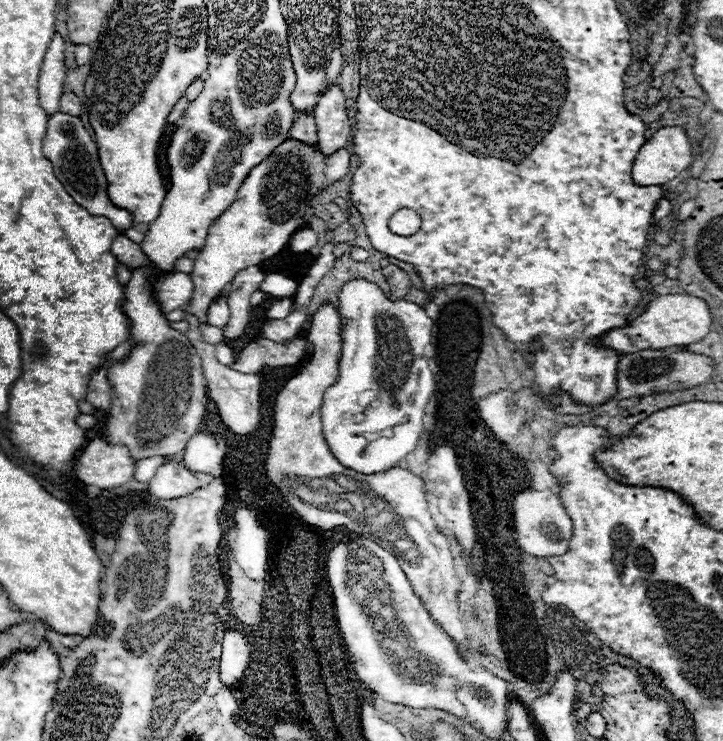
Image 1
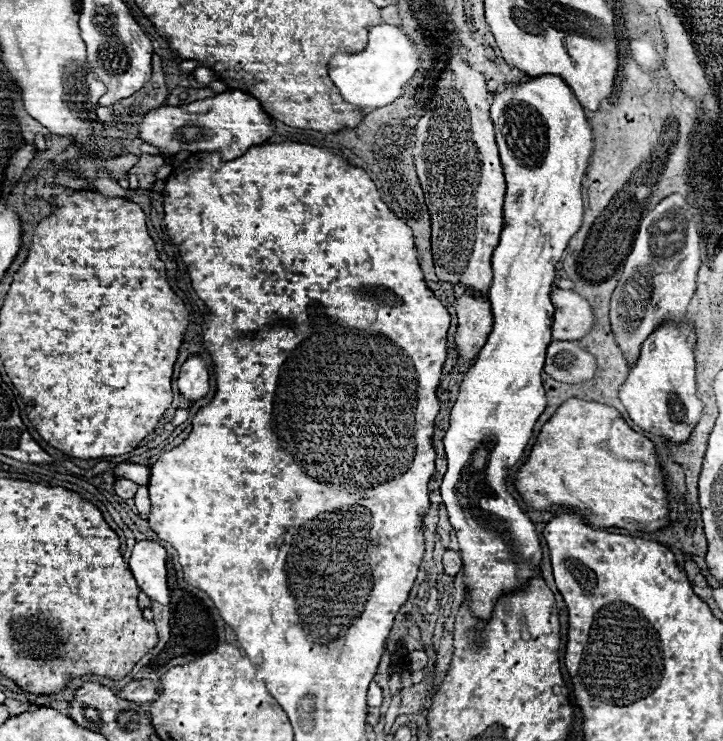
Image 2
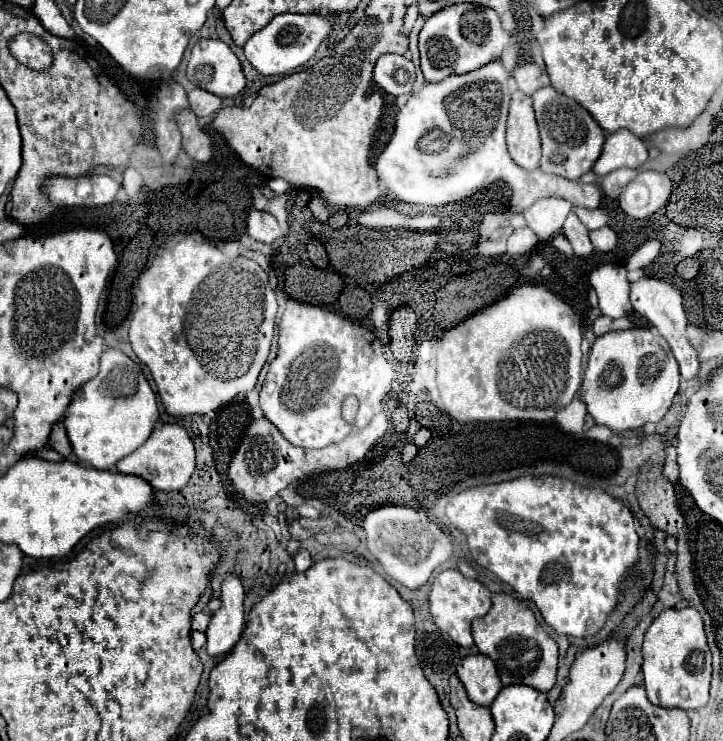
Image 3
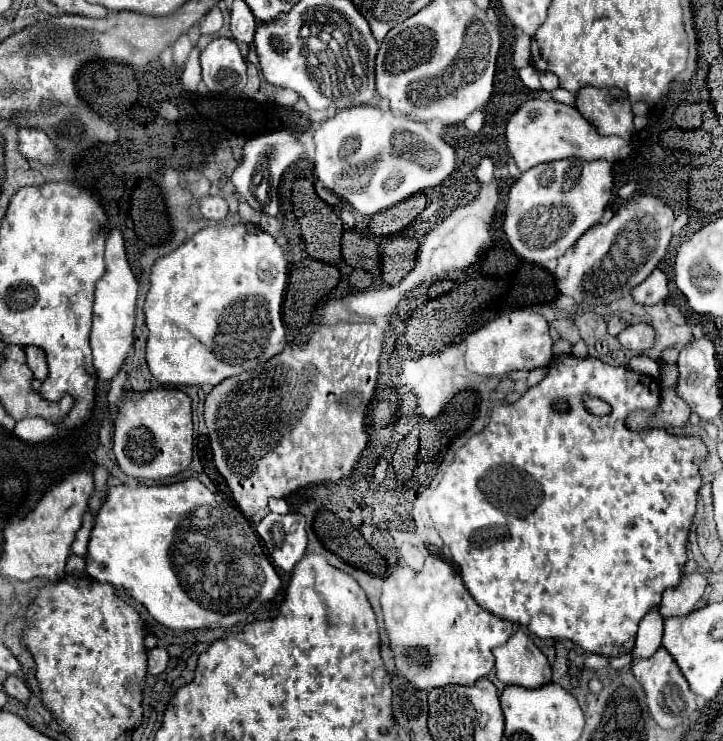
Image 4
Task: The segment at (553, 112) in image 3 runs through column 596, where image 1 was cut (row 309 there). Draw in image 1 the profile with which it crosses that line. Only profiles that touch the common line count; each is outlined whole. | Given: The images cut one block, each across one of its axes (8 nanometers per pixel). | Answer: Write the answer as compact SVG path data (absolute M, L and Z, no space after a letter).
M134 270L132 280L124 286L126 300L122 308L132 320L130 334L136 346L120 364L108 370L112 416L106 424L106 436L114 444L128 444L134 460L156 456L134 452L180 454L180 448L186 448L190 436L198 432L198 420L206 408L206 380L202 376L200 356L182 332L168 328L168 320L152 300L146 274L146 270Z

